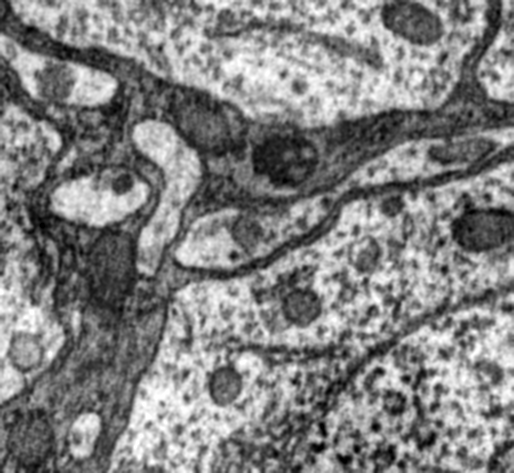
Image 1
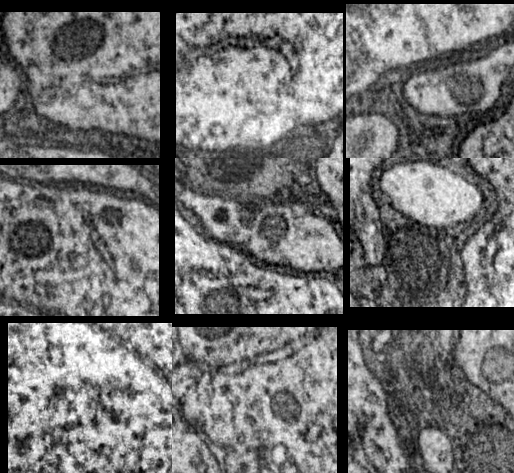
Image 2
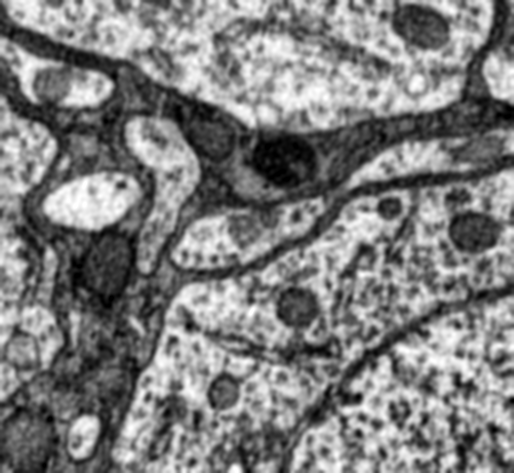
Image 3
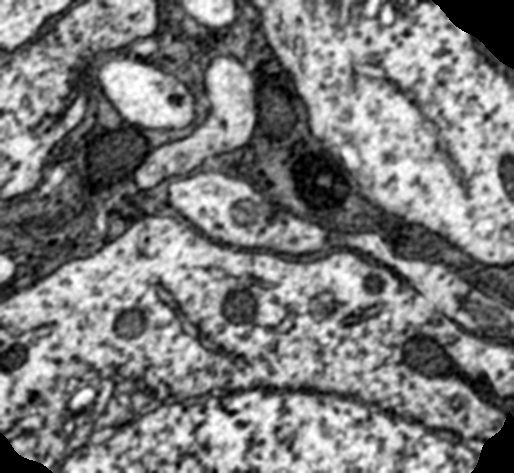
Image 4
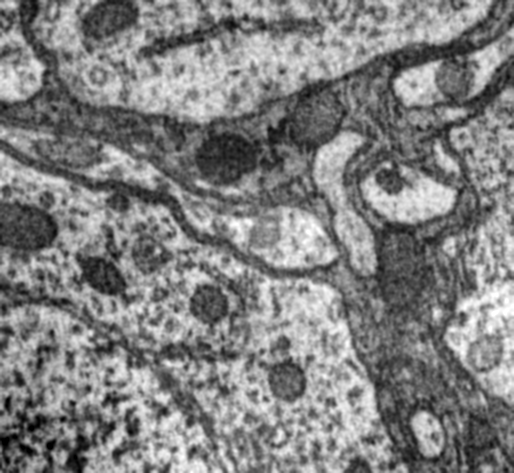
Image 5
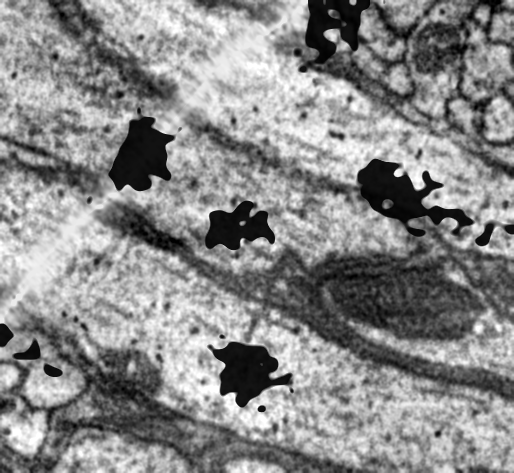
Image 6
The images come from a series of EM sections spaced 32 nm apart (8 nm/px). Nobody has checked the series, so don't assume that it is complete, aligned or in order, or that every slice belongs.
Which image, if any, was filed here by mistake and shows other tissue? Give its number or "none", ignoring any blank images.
6

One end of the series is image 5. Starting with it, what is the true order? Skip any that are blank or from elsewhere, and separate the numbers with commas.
5, 1, 4, 3, 2

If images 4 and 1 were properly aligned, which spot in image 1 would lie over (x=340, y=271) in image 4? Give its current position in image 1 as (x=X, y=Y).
(x=357, y=217)

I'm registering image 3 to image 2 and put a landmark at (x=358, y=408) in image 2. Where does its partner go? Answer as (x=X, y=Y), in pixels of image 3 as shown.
(x=160, y=394)

